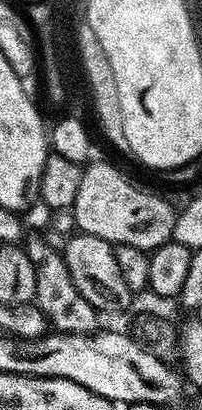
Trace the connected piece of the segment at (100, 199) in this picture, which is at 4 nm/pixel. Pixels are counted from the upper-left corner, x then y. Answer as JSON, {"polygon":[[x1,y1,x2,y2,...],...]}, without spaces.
{"polygon":[[94,159,83,168,80,192,76,194,72,208,74,224,81,232,96,235,113,246,127,245,153,251,174,235,176,209,160,194,133,185,116,166,106,161]]}

